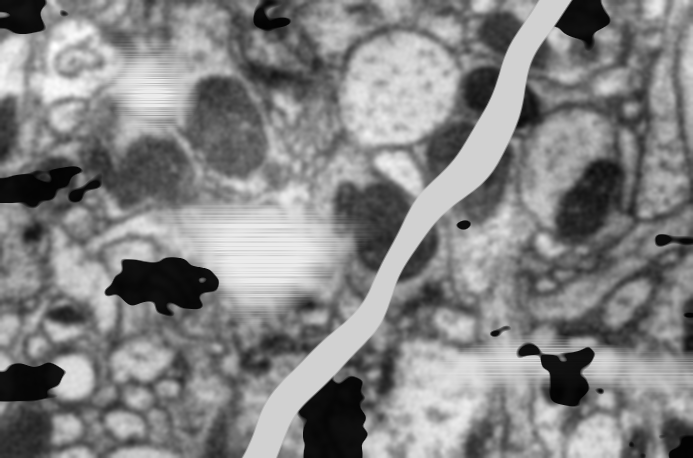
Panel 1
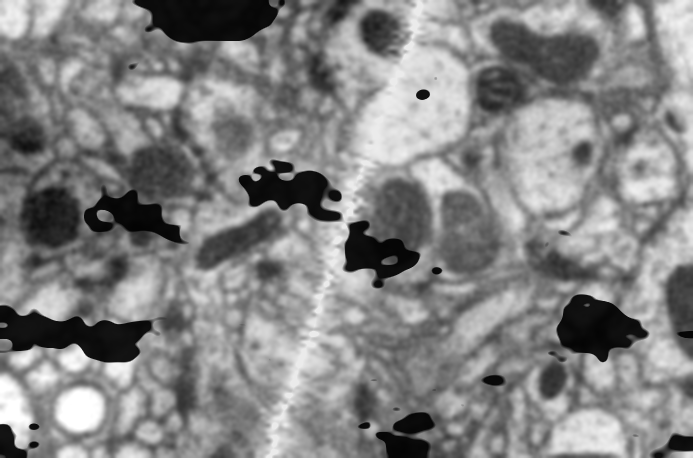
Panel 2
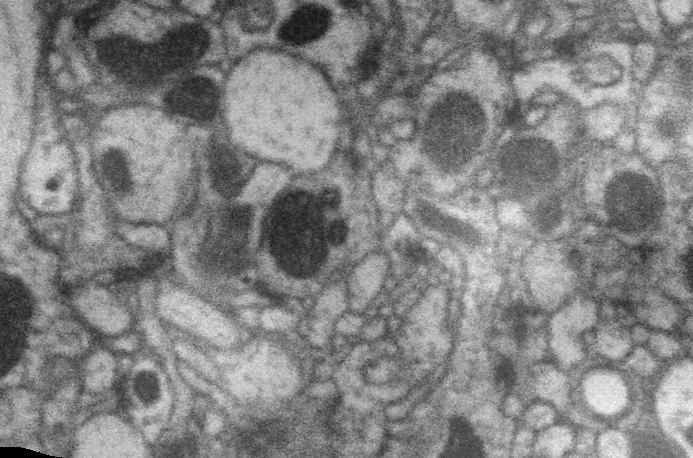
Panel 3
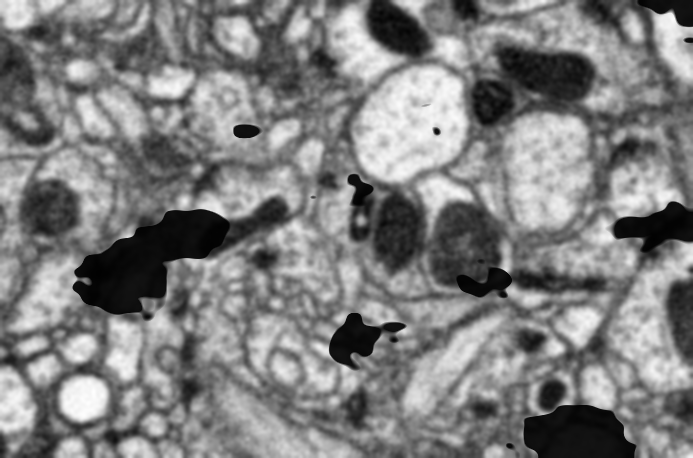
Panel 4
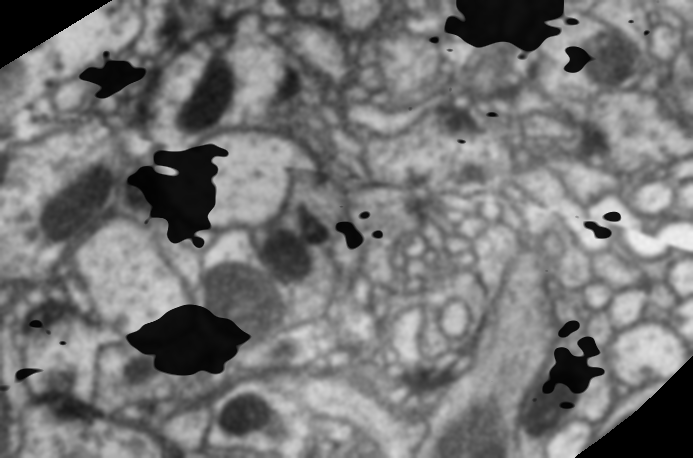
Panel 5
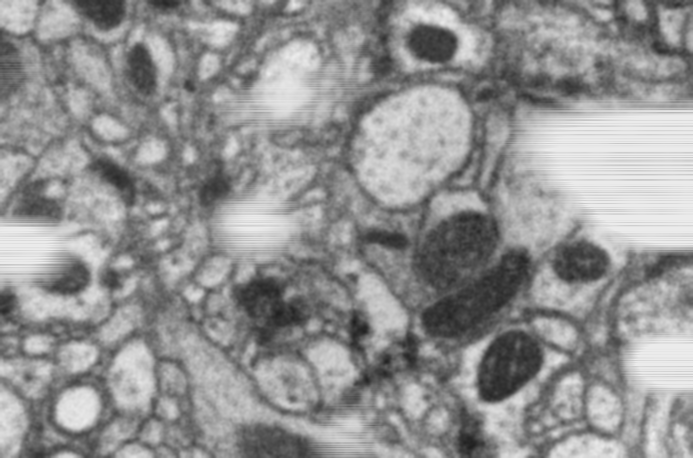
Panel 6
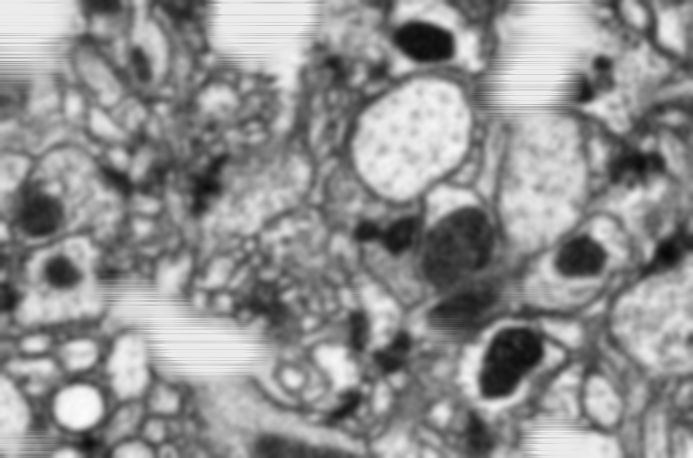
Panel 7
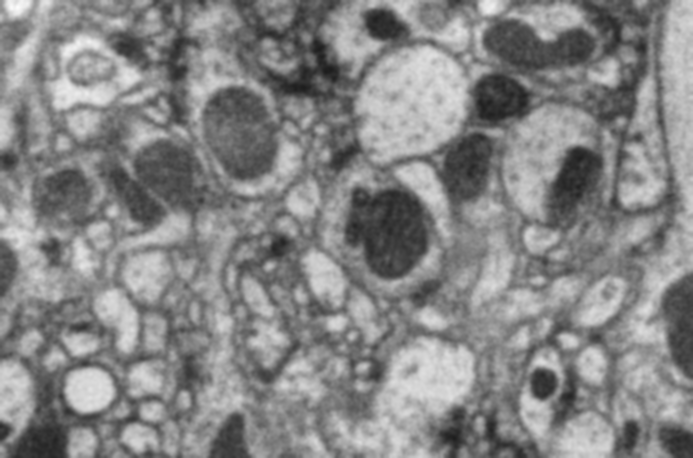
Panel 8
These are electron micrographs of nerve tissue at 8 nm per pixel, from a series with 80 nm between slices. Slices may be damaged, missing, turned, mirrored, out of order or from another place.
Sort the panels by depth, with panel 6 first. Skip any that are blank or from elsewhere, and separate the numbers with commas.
6, 7, 5, 4, 2, 3, 8, 1

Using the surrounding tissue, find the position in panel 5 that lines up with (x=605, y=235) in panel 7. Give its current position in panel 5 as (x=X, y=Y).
(x=112, y=365)

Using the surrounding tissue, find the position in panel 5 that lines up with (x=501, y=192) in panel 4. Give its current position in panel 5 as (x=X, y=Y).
(x=179, y=275)

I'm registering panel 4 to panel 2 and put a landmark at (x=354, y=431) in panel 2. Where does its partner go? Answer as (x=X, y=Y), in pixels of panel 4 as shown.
(x=351, y=442)

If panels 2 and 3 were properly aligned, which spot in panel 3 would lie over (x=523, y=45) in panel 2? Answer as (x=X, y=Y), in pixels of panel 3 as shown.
(x=173, y=56)

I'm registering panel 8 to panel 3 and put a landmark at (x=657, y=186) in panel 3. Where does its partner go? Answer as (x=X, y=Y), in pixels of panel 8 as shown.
(x=35, y=186)

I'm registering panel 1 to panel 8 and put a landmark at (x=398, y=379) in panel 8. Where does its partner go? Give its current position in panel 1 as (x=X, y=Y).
(x=416, y=389)

